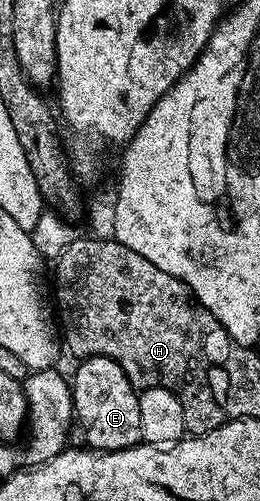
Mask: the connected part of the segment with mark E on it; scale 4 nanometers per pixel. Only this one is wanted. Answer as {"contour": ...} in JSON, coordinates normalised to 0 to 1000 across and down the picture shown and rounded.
{"contour":[[[335,711],[273,750],[281,818],[300,848],[327,852],[323,884],[381,902],[454,902],[546,884],[535,782],[473,747],[473,731],[408,711]]]}

